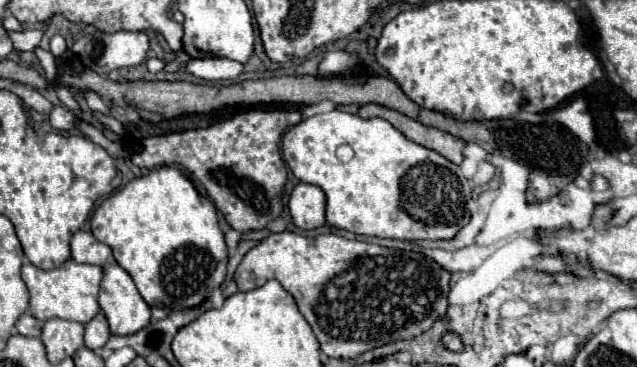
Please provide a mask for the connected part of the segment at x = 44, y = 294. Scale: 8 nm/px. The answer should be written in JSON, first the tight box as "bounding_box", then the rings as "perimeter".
{"bounding_box":[21,259,103,323],"perimeter":[[[69,259],[57,269],[43,271],[33,263],[25,261],[21,269],[21,277],[31,293],[31,301],[29,301],[31,315],[39,321],[59,317],[59,319],[89,323],[99,313],[97,295],[99,295],[99,283],[103,279],[103,267],[99,265],[79,265],[73,259]]]}

